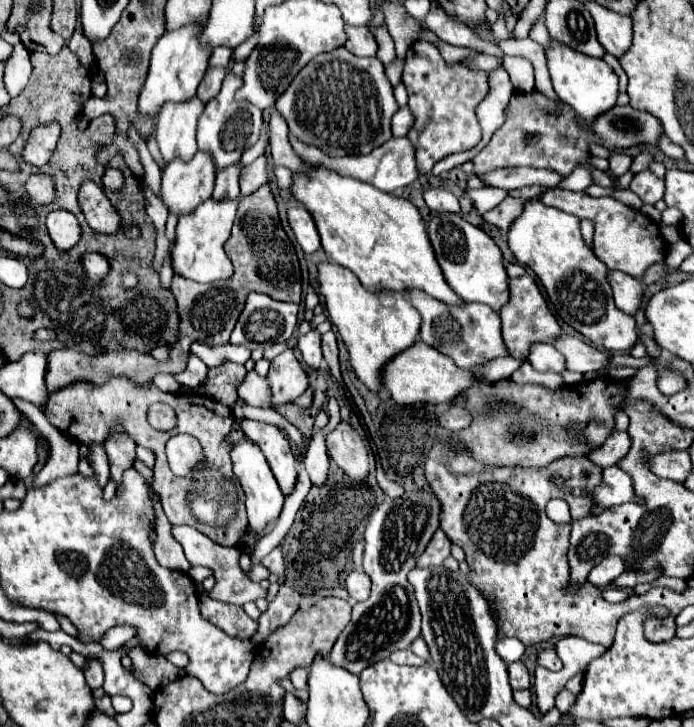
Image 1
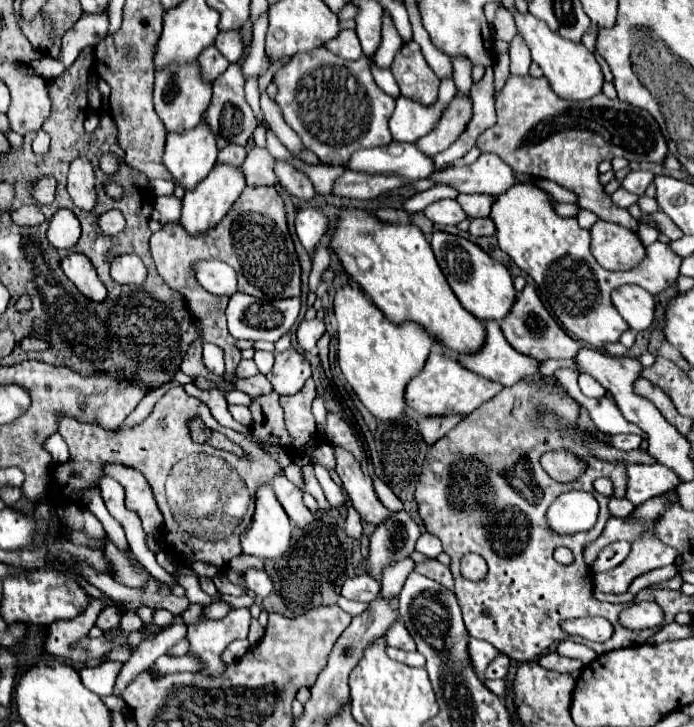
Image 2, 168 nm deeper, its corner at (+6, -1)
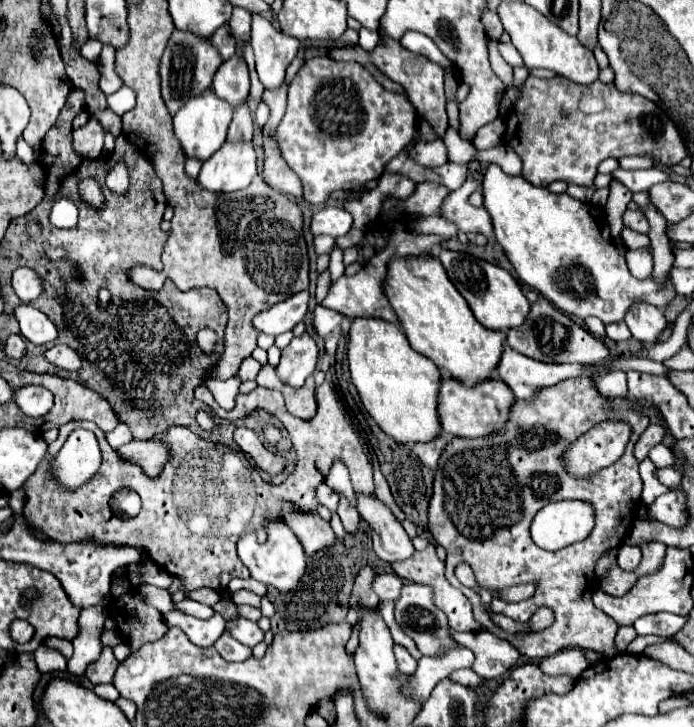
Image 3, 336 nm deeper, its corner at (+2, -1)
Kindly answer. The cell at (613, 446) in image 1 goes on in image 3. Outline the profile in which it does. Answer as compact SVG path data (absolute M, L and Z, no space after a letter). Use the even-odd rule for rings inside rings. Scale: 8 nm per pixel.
M650 424L650 426L646 428L646 432L640 436L640 440L638 440L636 448L634 448L634 456L636 456L640 462L646 460L650 448L654 448L656 444L660 444L664 436L666 436L666 428L664 428L664 426L660 426L660 424Z

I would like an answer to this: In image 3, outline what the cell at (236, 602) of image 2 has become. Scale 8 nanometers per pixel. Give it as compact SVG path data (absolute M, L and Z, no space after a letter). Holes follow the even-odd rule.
M168 612L164 614L164 620L170 626L178 626L192 644L200 646L200 648L208 648L212 646L218 636L225 630L224 618L216 613L210 620L200 620L188 614L180 614L180 612ZM210 624L210 626L208 626ZM214 624L214 626L212 626ZM220 626L220 628L218 628Z

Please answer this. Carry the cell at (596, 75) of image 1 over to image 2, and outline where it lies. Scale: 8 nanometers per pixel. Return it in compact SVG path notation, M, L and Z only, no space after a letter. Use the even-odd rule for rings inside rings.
M514 10L514 20L518 26L518 34L524 36L532 52L532 60L544 70L544 76L548 78L552 90L562 100L590 100L602 92L604 76L592 52L588 52L582 44L570 44L568 40L562 40L558 34L550 32L546 24L542 24L538 18L530 14L520 14L518 10Z

